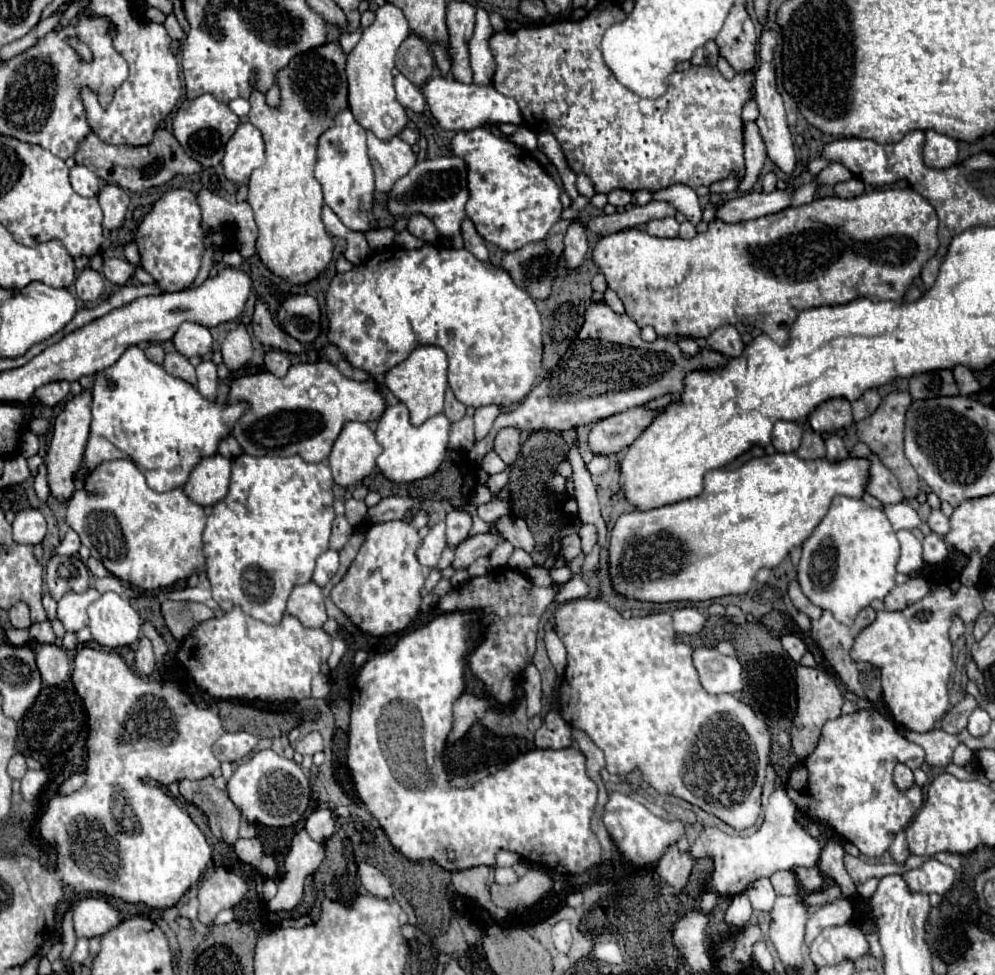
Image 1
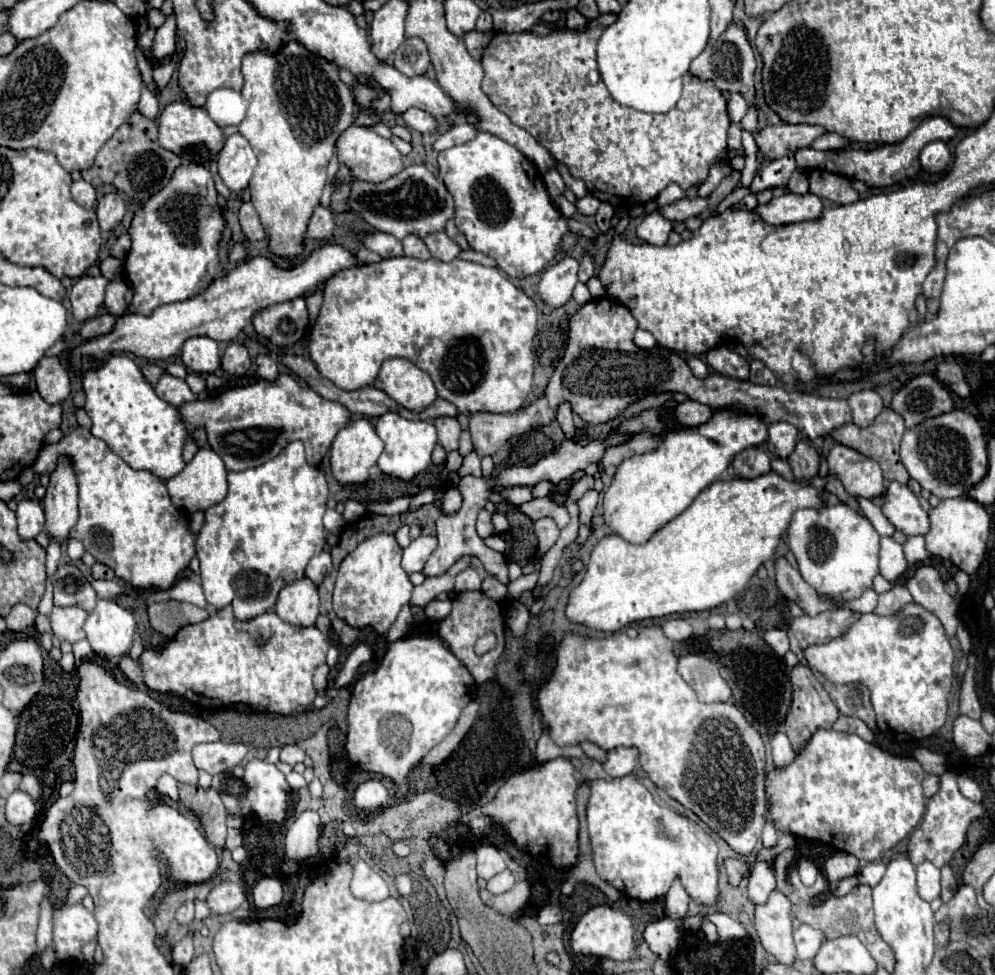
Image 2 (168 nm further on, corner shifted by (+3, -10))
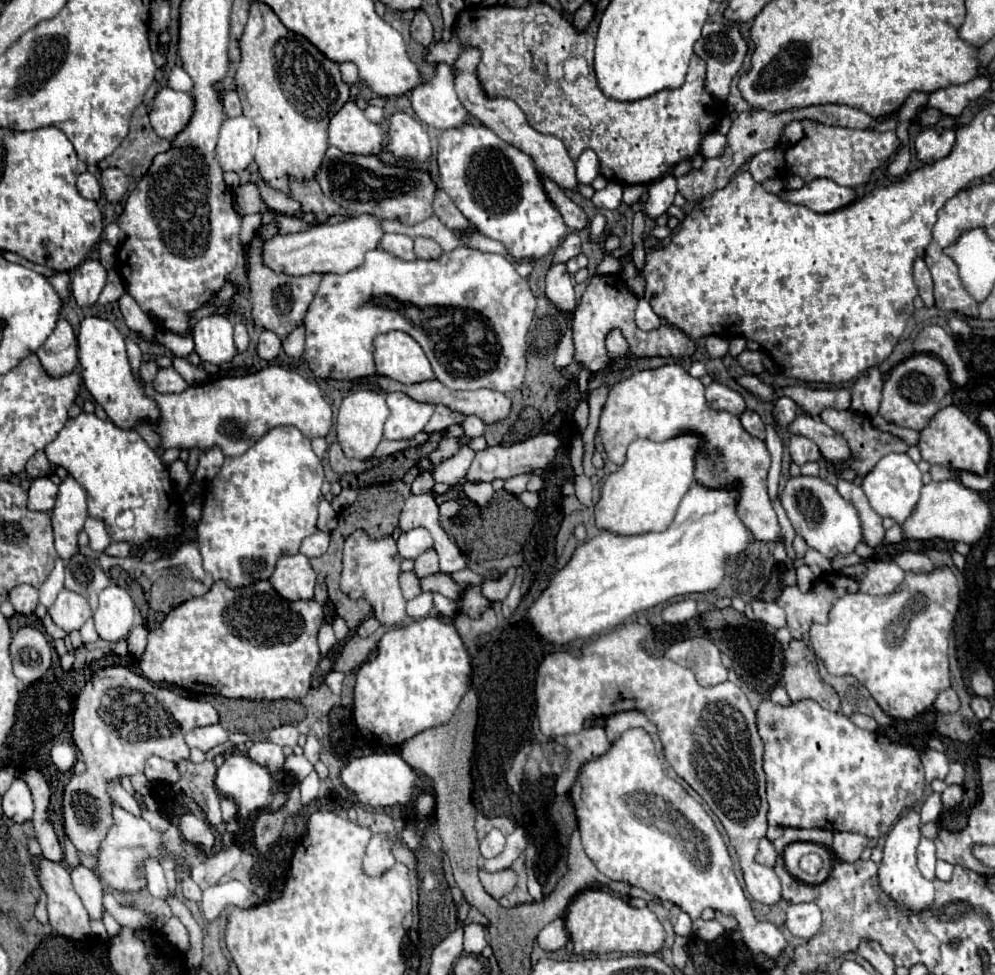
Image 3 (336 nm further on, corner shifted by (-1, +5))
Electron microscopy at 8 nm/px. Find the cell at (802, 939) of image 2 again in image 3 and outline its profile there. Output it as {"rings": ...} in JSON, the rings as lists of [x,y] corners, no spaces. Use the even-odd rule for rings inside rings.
{"rings":[[[815,903],[789,905],[787,909],[787,929],[799,939],[811,939],[821,929],[821,911]]]}

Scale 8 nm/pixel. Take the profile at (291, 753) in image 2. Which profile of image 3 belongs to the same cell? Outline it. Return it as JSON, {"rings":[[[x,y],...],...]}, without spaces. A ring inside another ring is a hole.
{"rings":[[[281,725],[269,733],[269,739],[281,747],[285,747],[285,745],[295,747],[297,739],[299,739],[299,731],[293,725]]]}

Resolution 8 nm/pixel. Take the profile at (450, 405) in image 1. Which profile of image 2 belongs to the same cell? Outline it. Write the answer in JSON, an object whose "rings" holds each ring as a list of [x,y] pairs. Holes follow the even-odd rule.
{"rings":[[[441,416],[441,418],[435,418],[433,424],[437,428],[437,440],[445,448],[445,452],[457,450],[459,448],[459,434],[461,434],[459,422],[455,418]]]}

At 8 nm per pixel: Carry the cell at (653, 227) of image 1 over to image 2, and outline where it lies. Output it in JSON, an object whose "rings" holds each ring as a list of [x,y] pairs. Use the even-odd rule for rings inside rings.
{"rings":[[[659,210],[643,216],[641,224],[637,226],[637,236],[653,246],[665,246],[669,232],[671,232],[671,222]]]}

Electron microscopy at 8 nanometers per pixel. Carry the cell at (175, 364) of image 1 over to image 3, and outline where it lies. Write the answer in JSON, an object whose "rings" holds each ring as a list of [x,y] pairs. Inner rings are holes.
{"rings":[[[173,367],[159,369],[159,373],[157,373],[155,381],[153,381],[153,389],[157,393],[181,393],[187,387],[189,387],[187,381]]]}

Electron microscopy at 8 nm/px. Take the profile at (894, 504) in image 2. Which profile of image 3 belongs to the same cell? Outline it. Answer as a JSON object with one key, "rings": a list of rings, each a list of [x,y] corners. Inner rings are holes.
{"rings":[[[889,453],[887,457],[883,457],[883,461],[879,461],[879,465],[875,465],[863,479],[863,491],[867,493],[871,507],[883,517],[893,517],[897,523],[903,523],[913,515],[921,497],[921,487],[921,471],[909,459],[909,455],[899,453]]]}

